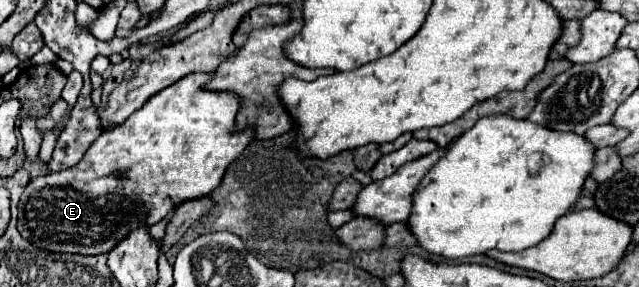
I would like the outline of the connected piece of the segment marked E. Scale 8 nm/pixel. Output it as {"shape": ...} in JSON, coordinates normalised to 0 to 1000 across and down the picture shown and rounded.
{"shape":[[[329,254],[291,261],[285,282],[247,317],[219,387],[213,387],[197,429],[163,456],[131,533],[122,575],[94,603],[66,610],[50,624],[28,707],[28,805],[38,833],[50,840],[69,875],[85,882],[122,882],[122,889],[156,889],[169,882],[203,798],[216,784],[244,784],[260,763],[275,714],[322,686],[344,645],[347,610],[360,561],[397,491],[391,449],[366,463],[366,422],[376,345],[366,324],[322,317],[319,296],[329,282]]]}

